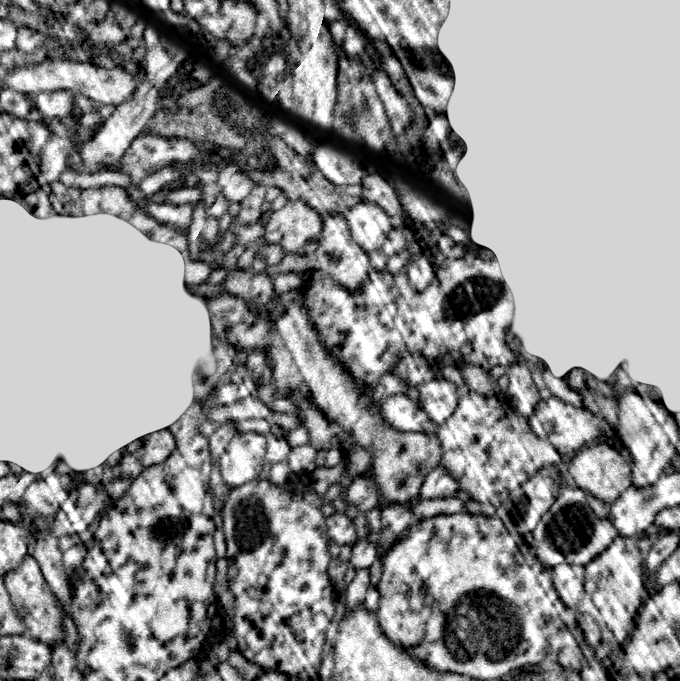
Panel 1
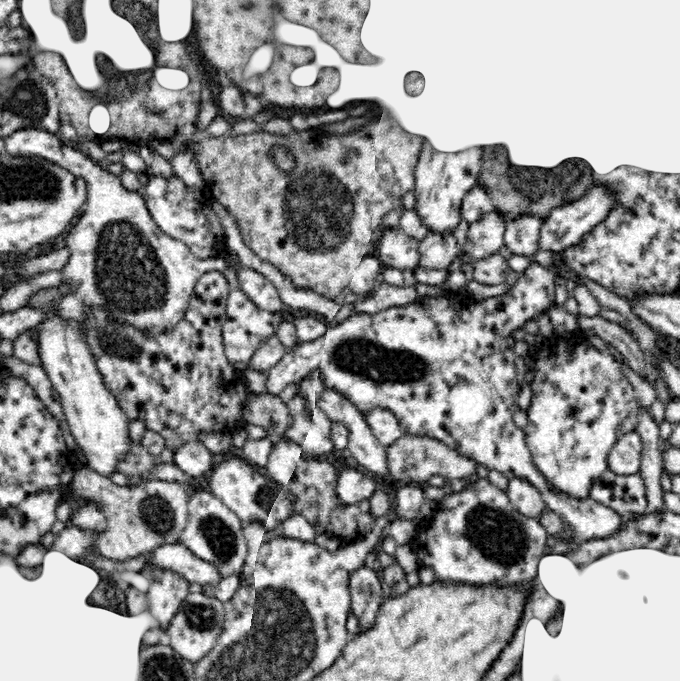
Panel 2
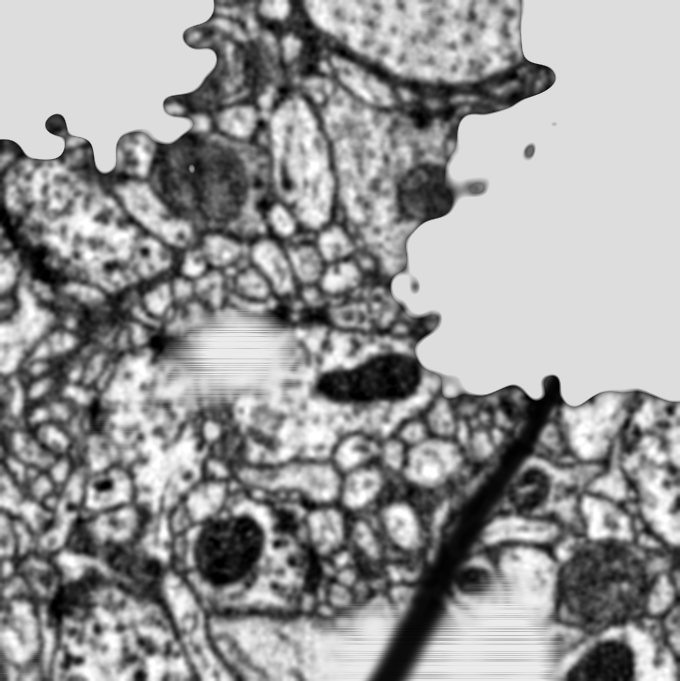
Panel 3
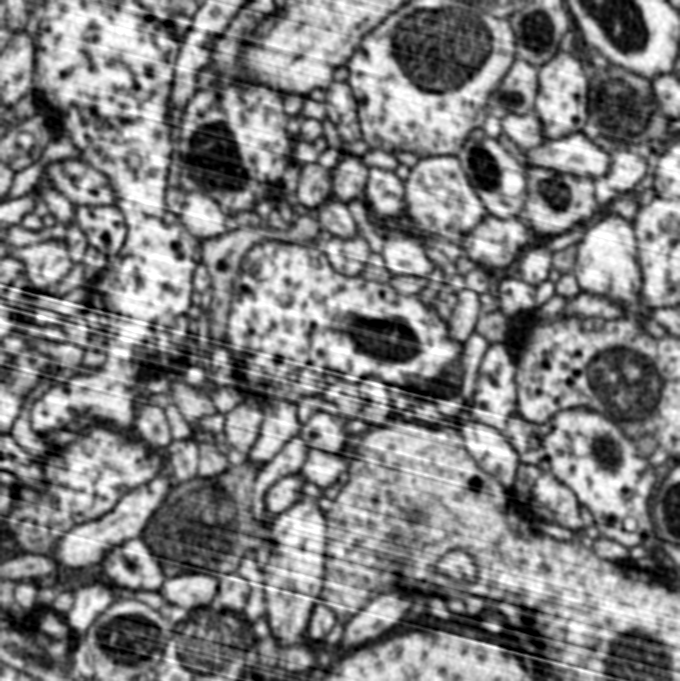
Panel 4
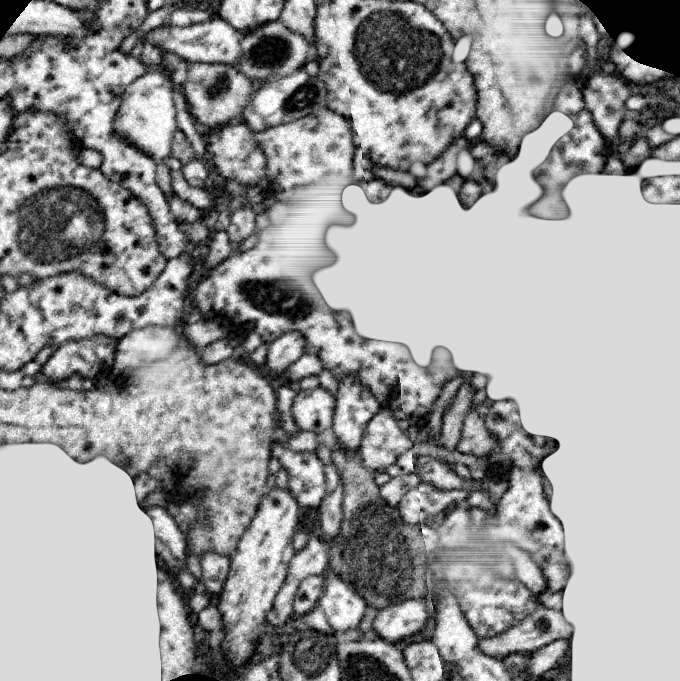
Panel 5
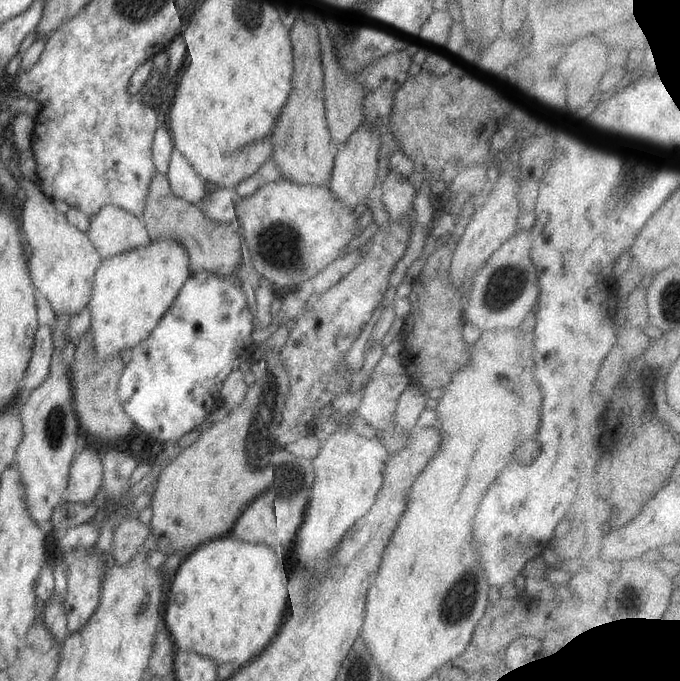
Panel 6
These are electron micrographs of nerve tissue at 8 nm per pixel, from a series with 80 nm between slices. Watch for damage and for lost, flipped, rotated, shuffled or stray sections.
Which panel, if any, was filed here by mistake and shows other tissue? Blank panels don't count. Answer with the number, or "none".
6

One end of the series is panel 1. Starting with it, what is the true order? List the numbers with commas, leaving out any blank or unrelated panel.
1, 5, 4, 3, 2

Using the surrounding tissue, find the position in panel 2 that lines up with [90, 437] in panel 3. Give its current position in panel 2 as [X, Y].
[642, 437]

